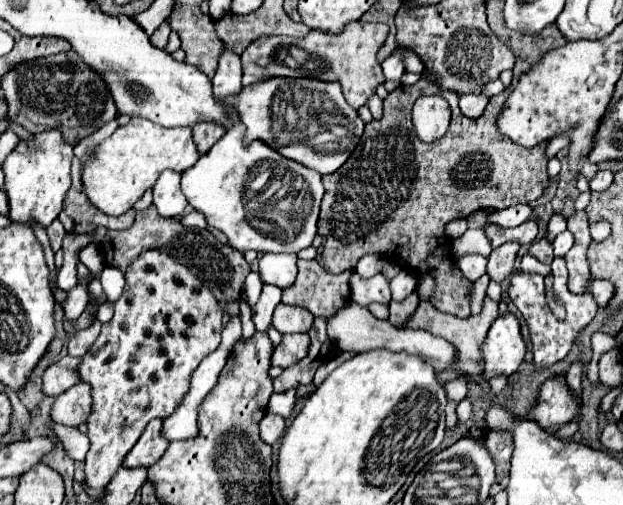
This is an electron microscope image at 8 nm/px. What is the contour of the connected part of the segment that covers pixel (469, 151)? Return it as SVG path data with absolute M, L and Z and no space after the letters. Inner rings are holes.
M420 79L414 85L400 85L396 91L392 91L384 101L384 117L380 121L372 121L366 125L362 141L352 153L352 157L336 173L322 177L326 193L322 199L322 209L318 219L318 235L322 237L322 251L318 257L320 263L326 267L326 271L342 273L354 269L364 255L376 253L416 273L418 281L422 281L426 275L432 275L436 289L434 295L430 297L430 303L438 311L470 317L472 281L468 281L452 261L452 253L450 253L452 241L444 233L446 225L452 219L462 219L462 217L466 219L468 215L488 207L506 209L518 203L528 205L538 197L542 197L548 185L548 175L546 175L548 159L544 155L546 143L534 149L524 149L512 143L510 139L502 137L496 129L496 117L512 89L514 83L510 83L500 95L490 97L488 107L478 119L468 119L466 115L462 115L458 107L458 95L448 89L438 89L428 79ZM420 95L442 95L452 109L450 129L440 141L424 143L418 139L414 131L412 105Z

